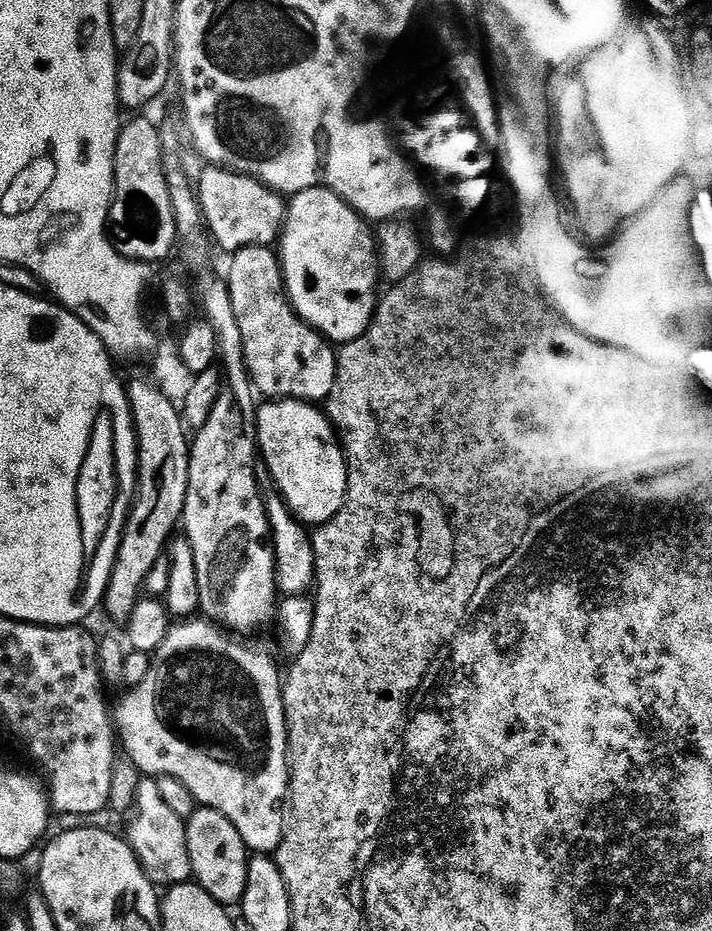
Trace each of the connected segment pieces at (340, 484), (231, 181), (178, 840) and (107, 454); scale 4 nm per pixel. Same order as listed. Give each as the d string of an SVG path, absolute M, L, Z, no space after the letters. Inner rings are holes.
M273 400L264 402L256 412L256 428L254 424L254 444L258 449L262 468L268 471L274 487L280 491L279 499L285 508L304 526L328 524L344 504L344 495L348 489L348 470L344 463L341 449L328 441L330 425L325 413L320 412L315 403L301 400Z
M211 166L205 168L198 178L195 177L194 187L196 201L211 243L215 247L217 244L224 254L255 244L275 245L286 215L285 197L280 194L274 195L272 189L265 187L264 184L242 183L239 175L226 169Z
M141 779L136 790L134 805L134 812L140 816L133 818L132 825L129 826L128 832L126 831L126 839L136 856L164 856L164 860L160 860L160 868L156 868L156 872L148 875L153 884L157 886L187 884L192 880L192 867L190 866L190 854L187 852L186 820L183 815L180 817L168 805L167 798L160 793L160 788L156 784L159 783L155 779ZM152 820L156 820L156 824L160 824L160 828L156 828L156 836L160 836L160 840L164 840L164 844L144 844L144 840L148 840L148 836L144 836L144 828L148 828L148 824L152 824Z
M101 415L95 422L88 442L87 454L83 458L75 484L75 502L79 516L81 547L85 555L96 552L103 544L111 525L110 516L116 508L116 480L118 481L118 452L109 450L108 444L114 439L113 421Z

